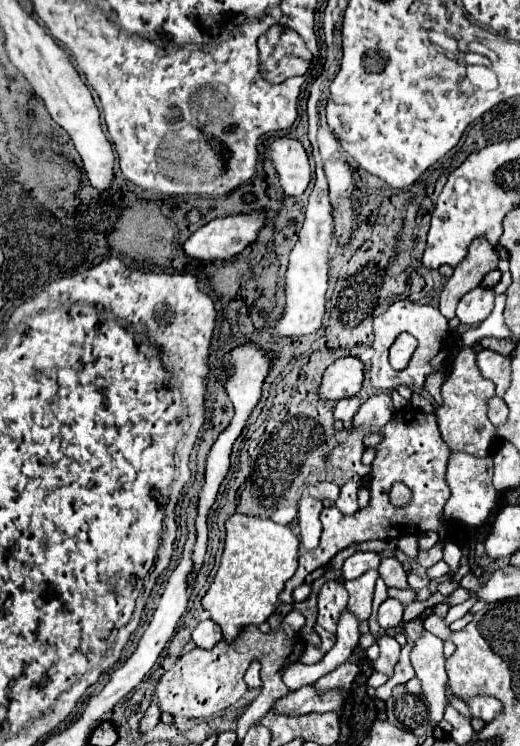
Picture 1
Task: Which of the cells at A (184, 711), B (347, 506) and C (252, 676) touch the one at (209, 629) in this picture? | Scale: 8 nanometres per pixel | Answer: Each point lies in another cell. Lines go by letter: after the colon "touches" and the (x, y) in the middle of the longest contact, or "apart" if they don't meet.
A: touches (211, 648)
B: apart
C: apart

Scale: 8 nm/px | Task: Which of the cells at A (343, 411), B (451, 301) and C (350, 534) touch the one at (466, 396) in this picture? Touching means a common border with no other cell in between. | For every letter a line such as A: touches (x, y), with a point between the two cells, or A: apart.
A: apart
B: apart
C: touches (440, 433)

